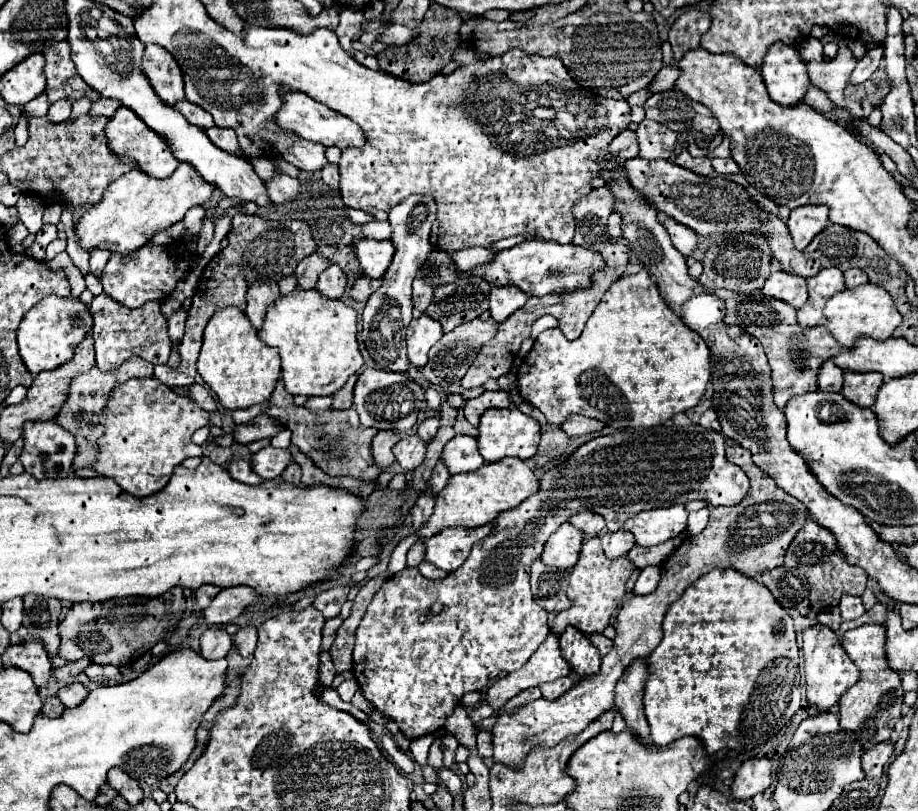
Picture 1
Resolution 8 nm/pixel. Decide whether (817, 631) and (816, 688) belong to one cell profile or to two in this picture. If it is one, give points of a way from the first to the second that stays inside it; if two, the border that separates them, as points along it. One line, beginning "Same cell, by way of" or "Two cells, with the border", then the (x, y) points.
Same cell, by way of (808, 654)

